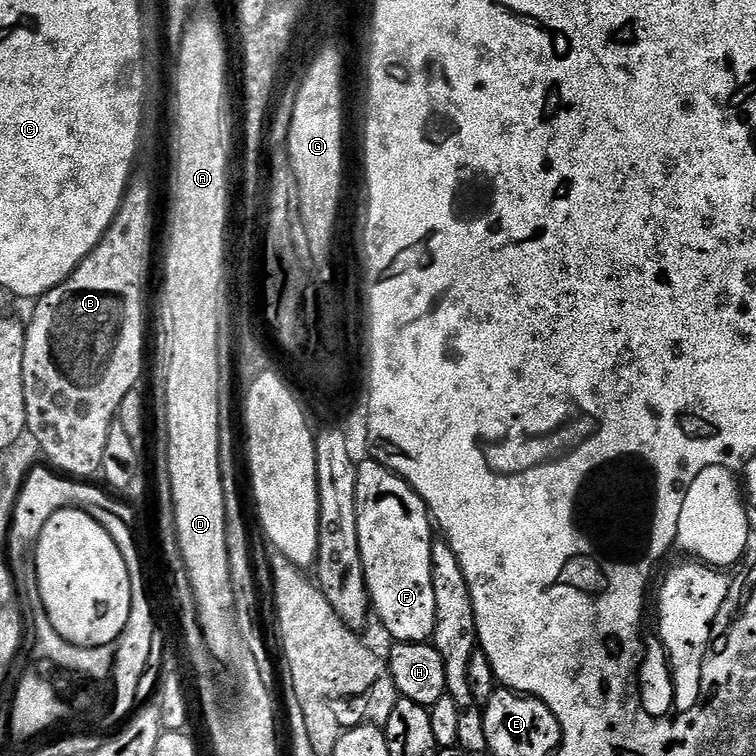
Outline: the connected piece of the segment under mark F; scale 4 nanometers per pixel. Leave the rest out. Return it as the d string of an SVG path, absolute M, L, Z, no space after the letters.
M360 460L356 465L358 486L358 546L362 554L362 566L368 588L371 611L380 624L401 644L423 644L431 641L436 621L434 585L431 582L431 552L434 543L434 524L424 500L391 467L376 460Z

